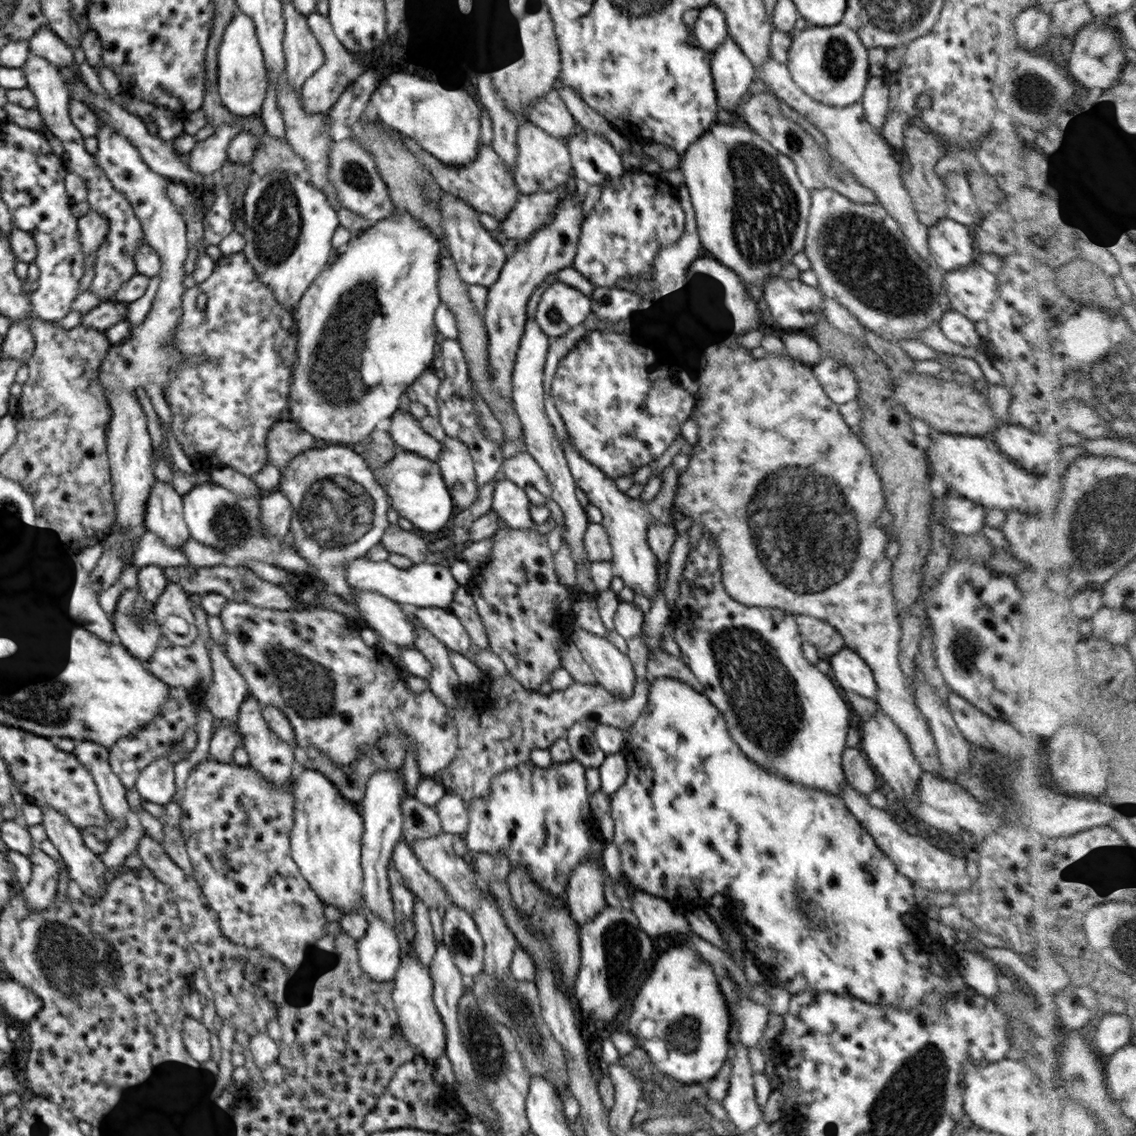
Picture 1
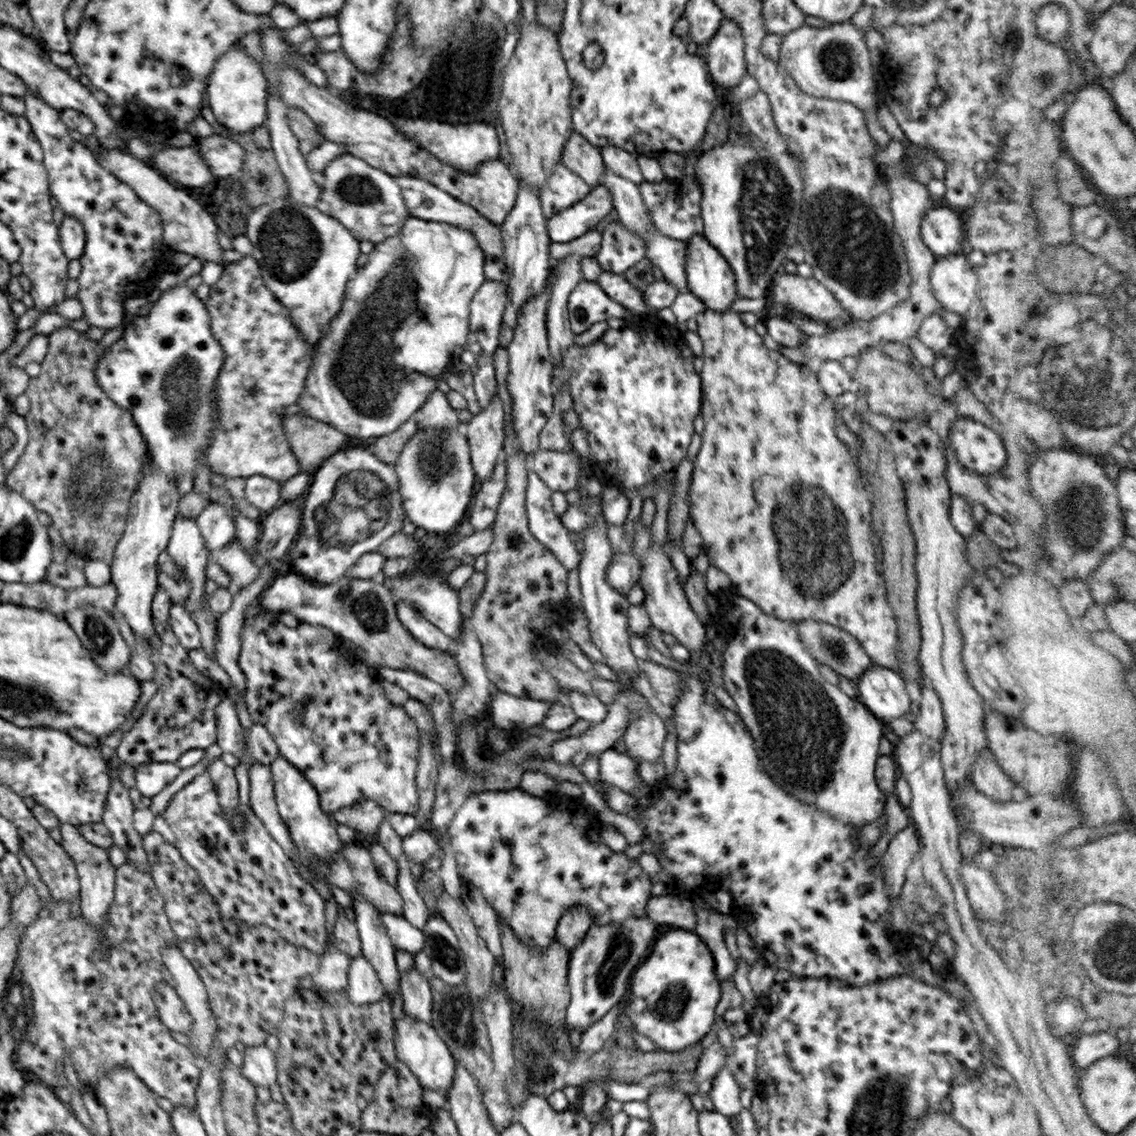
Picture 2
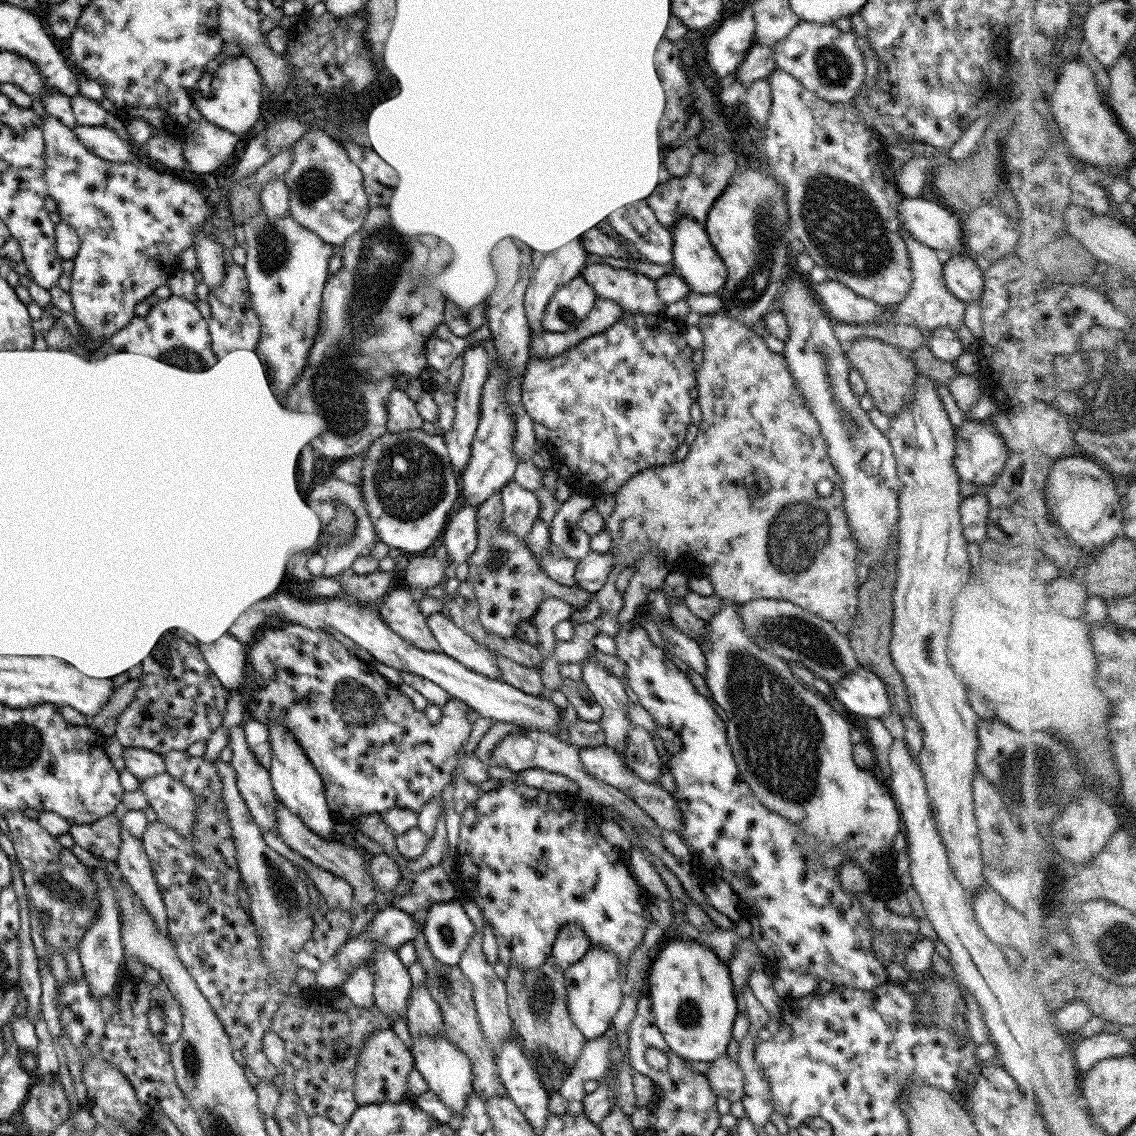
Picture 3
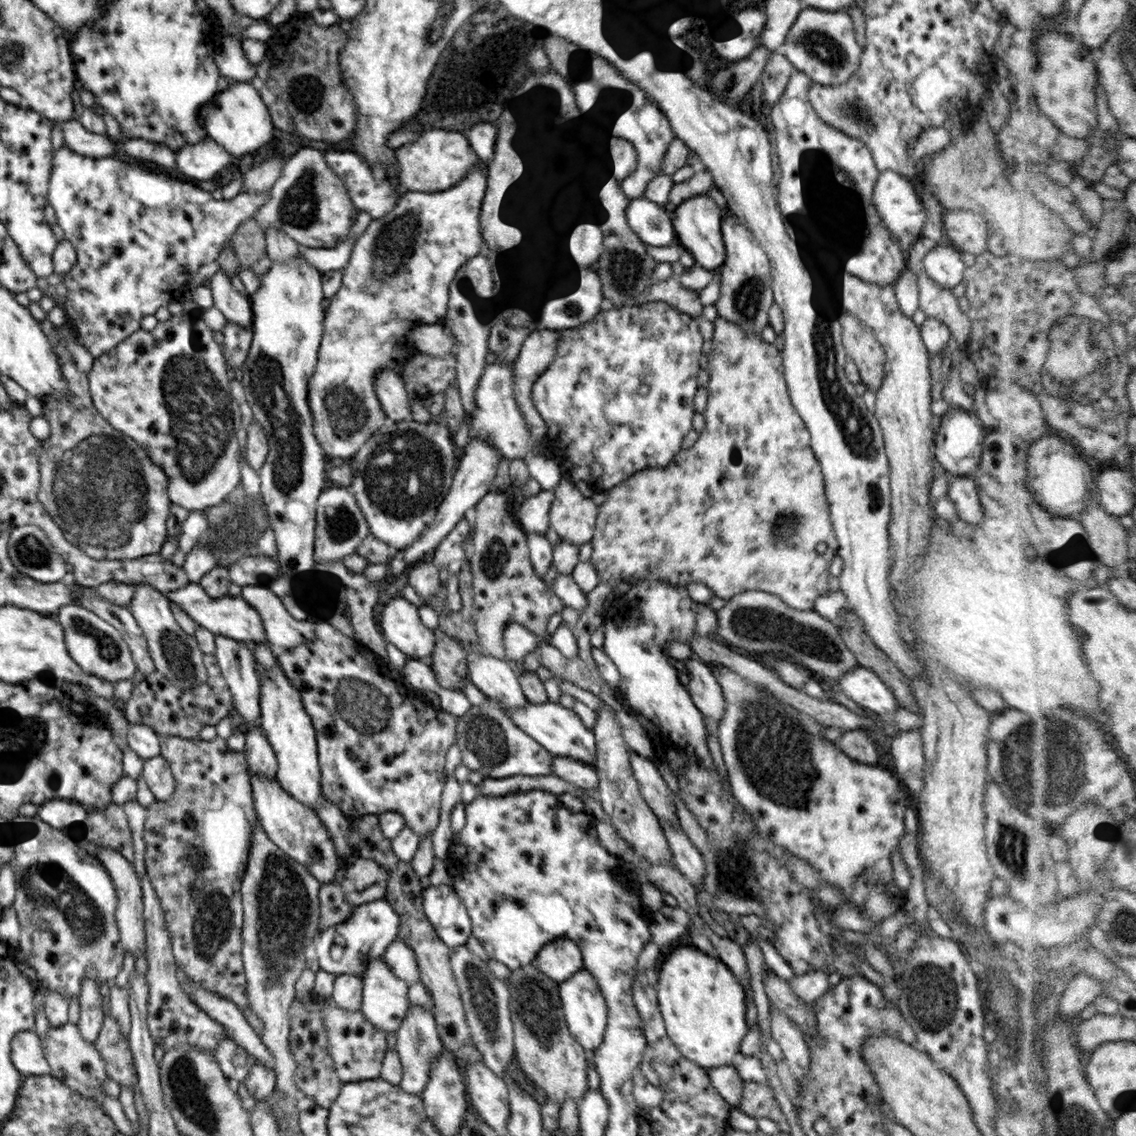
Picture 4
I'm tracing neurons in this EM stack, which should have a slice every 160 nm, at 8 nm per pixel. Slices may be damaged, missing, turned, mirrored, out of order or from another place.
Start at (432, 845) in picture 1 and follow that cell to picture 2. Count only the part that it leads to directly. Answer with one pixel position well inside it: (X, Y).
(479, 963)

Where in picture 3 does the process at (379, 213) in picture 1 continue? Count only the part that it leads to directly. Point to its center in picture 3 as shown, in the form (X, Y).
(325, 191)

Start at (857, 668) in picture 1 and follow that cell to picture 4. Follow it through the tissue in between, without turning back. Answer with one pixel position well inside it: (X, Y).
(866, 688)

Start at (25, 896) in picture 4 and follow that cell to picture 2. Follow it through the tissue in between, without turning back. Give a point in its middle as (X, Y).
(57, 869)

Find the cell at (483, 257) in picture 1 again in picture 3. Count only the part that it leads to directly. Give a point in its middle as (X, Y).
(387, 185)

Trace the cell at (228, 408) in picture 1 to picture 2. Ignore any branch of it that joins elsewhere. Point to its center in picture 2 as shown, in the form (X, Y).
(267, 366)

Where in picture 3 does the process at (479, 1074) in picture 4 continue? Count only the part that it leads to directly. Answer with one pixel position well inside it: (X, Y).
(511, 1127)

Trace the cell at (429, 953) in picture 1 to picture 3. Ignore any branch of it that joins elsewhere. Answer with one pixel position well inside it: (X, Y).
(423, 1017)

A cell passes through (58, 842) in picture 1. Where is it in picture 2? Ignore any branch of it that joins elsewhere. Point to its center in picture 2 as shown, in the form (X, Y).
(97, 874)

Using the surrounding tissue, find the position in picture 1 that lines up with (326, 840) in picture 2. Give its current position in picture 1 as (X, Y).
(344, 824)

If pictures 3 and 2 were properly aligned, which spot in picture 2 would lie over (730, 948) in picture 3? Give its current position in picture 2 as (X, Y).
(725, 935)

